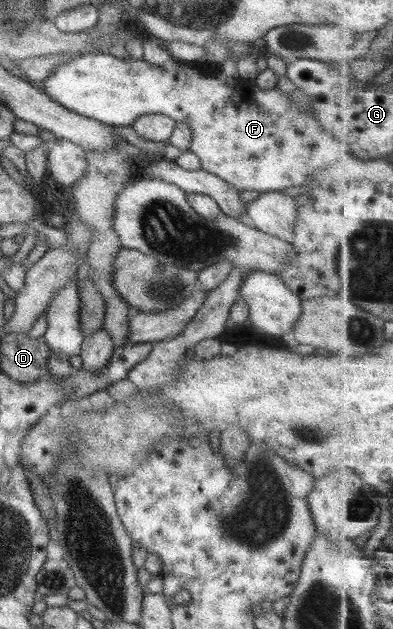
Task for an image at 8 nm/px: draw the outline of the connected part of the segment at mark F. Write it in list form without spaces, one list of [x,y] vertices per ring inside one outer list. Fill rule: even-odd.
[[[108,51],[86,53],[57,65],[40,83],[43,91],[56,103],[77,114],[108,125],[129,126],[146,114],[166,114],[177,122],[186,122],[192,130],[189,151],[200,158],[201,169],[220,177],[239,191],[280,192],[286,187],[302,186],[324,168],[342,159],[352,159],[352,144],[336,141],[320,127],[313,110],[298,112],[290,104],[289,94],[274,89],[260,89],[255,81],[241,78],[236,88],[228,86],[219,76],[204,76],[191,63],[179,62],[179,67],[151,65],[143,58],[116,58]]]

